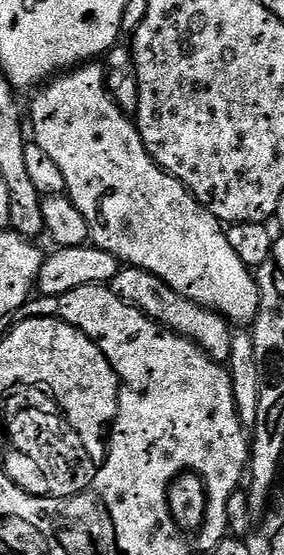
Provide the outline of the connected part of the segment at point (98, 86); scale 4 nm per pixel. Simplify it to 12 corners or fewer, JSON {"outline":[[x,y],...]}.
{"outline":[[86,62],[33,100],[89,240],[233,326],[226,225],[147,154]]}

